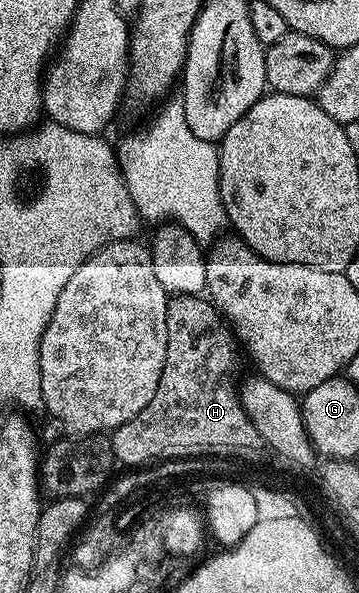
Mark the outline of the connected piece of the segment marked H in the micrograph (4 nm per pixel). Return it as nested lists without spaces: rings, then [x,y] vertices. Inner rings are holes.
[[[179,294],[169,299],[169,307],[167,308],[167,360],[163,364],[163,376],[159,376],[159,388],[155,392],[155,396],[151,400],[151,404],[147,404],[147,408],[143,408],[143,412],[139,412],[139,416],[135,416],[131,420],[127,420],[127,424],[117,427],[112,431],[111,441],[113,444],[113,456],[118,463],[121,462],[125,468],[149,468],[152,462],[169,462],[172,458],[178,459],[182,451],[198,450],[204,445],[239,445],[239,446],[257,446],[257,434],[253,433],[253,427],[246,422],[245,416],[241,412],[241,395],[239,393],[238,383],[233,383],[233,369],[237,366],[237,354],[233,351],[235,347],[235,335],[228,322],[221,317],[220,310],[213,305],[208,297],[198,296],[195,294]]]

